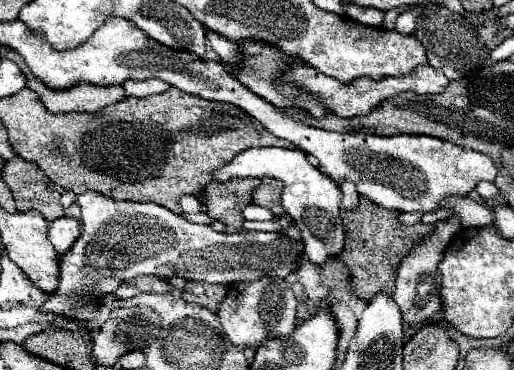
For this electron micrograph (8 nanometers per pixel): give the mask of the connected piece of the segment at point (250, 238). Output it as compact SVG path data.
M85 192L77 196L77 204L81 206L81 236L71 246L71 250L59 262L59 286L49 296L47 304L41 306L43 312L61 314L63 318L89 322L93 320L96 306L101 304L101 296L113 294L121 282L127 282L137 276L155 276L155 278L183 278L183 280L199 280L209 284L235 284L241 280L257 280L261 276L285 278L287 274L299 268L303 258L303 244L291 240L279 232L215 232L211 226L199 226L183 216L173 214L171 210L157 206L153 202L119 202L97 192Z

